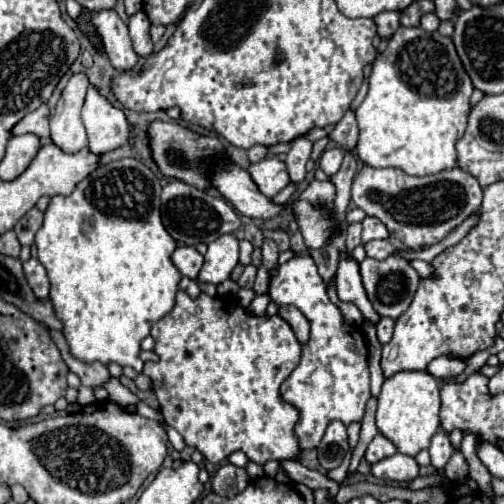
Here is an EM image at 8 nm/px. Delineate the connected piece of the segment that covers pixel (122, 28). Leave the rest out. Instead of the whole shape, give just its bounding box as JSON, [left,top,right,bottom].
[92,10,138,70]

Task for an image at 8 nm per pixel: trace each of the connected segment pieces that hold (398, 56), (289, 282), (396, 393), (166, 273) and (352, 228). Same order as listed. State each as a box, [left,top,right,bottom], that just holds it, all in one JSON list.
[[356,26,472,176],[270,256,370,450],[376,370,440,456],[36,158,182,373],[346,224,362,252]]

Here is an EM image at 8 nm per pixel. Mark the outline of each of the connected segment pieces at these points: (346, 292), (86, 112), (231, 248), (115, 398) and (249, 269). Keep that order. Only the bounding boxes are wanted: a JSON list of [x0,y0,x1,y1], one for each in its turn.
[[336,254,378,322],[82,86,128,154],[198,234,240,284],[104,376,138,406],[238,264,256,288]]

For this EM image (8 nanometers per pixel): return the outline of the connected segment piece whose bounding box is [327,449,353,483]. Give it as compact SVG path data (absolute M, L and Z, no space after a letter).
M350 449L346 453L344 460L342 461L342 464L338 468L327 472L328 478L330 478L338 483L341 483L348 476L347 472L348 472L348 467L350 465L352 452L353 452L353 449Z

